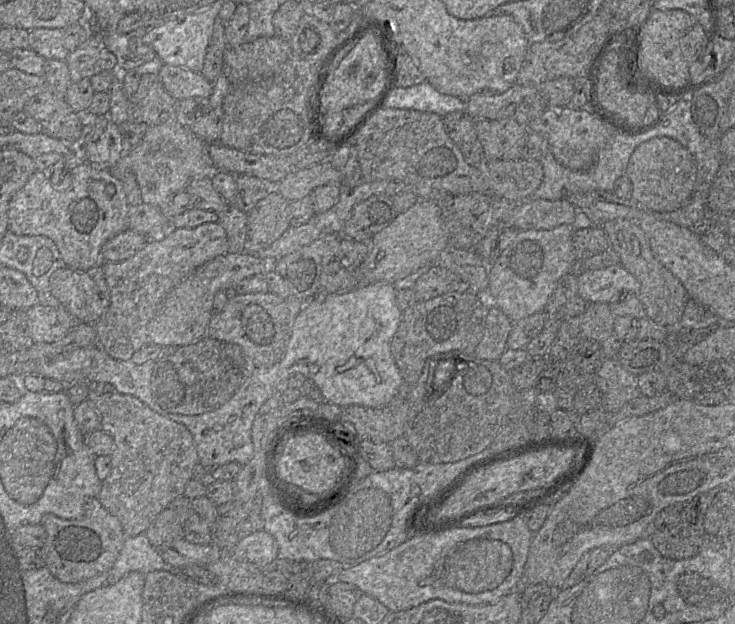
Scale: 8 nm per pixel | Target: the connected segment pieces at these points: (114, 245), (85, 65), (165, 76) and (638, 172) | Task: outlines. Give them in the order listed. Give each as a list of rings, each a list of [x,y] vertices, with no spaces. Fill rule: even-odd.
[[[126,228],[103,245],[101,249],[101,264],[126,260],[140,251],[147,242],[146,235]]]
[[[91,33],[83,44],[68,53],[65,61],[74,83],[102,71],[117,72],[117,59],[106,48],[100,33]]]
[[[163,64],[157,75],[164,89],[177,101],[209,97],[212,92],[212,83],[201,72]]]
[[[657,136],[636,147],[629,159],[626,175],[632,184],[632,199],[639,206],[650,212],[668,213],[690,200],[696,179],[696,164],[681,143],[667,136]]]

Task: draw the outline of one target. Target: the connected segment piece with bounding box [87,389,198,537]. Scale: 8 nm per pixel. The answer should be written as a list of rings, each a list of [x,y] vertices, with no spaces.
[[[90,389],[87,400],[97,408],[101,418],[101,430],[112,436],[114,450],[111,470],[102,482],[98,500],[103,507],[118,518],[127,536],[146,533],[154,519],[177,497],[183,495],[186,484],[192,479],[192,472],[198,463],[193,437],[182,424],[176,423],[149,408],[138,398],[113,392],[99,395]]]

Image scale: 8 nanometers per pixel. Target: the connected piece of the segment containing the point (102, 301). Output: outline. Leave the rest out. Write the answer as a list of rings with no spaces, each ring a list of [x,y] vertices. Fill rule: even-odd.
[[[101,266],[87,271],[65,267],[50,277],[52,295],[77,322],[95,324],[109,307],[109,289]]]

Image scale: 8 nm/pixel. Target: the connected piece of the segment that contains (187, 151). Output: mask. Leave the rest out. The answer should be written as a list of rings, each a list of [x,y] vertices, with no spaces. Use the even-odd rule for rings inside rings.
[[[174,121],[148,127],[143,139],[130,150],[129,157],[131,168],[141,192],[142,202],[158,209],[167,207],[173,197],[180,191],[185,190],[192,180],[212,179],[219,171],[210,159],[208,143],[196,136],[190,127],[184,127]]]

